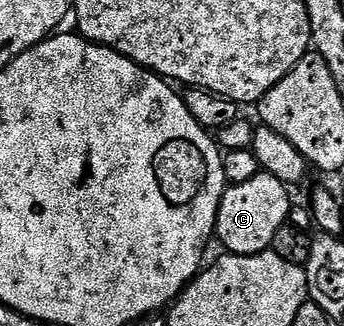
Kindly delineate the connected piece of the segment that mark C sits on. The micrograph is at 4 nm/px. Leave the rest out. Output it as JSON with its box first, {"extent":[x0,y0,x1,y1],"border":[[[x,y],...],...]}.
{"extent":[216,173,290,255],"border":[[[264,173],[251,177],[251,181],[243,181],[243,185],[226,186],[217,214],[216,242],[221,242],[230,255],[258,255],[270,250],[275,241],[275,233],[279,233],[279,229],[289,221],[289,191],[290,188],[283,181],[279,181],[279,177]]]}

